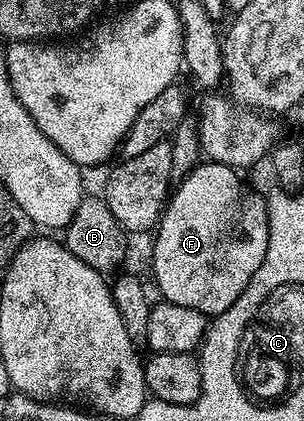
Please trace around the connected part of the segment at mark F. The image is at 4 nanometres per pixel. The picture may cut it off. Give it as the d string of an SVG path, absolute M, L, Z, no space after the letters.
M202 161L168 195L161 221L155 227L157 239L153 242L153 278L164 301L195 308L206 316L227 312L235 300L251 284L259 264L263 264L269 243L269 207L232 166Z

